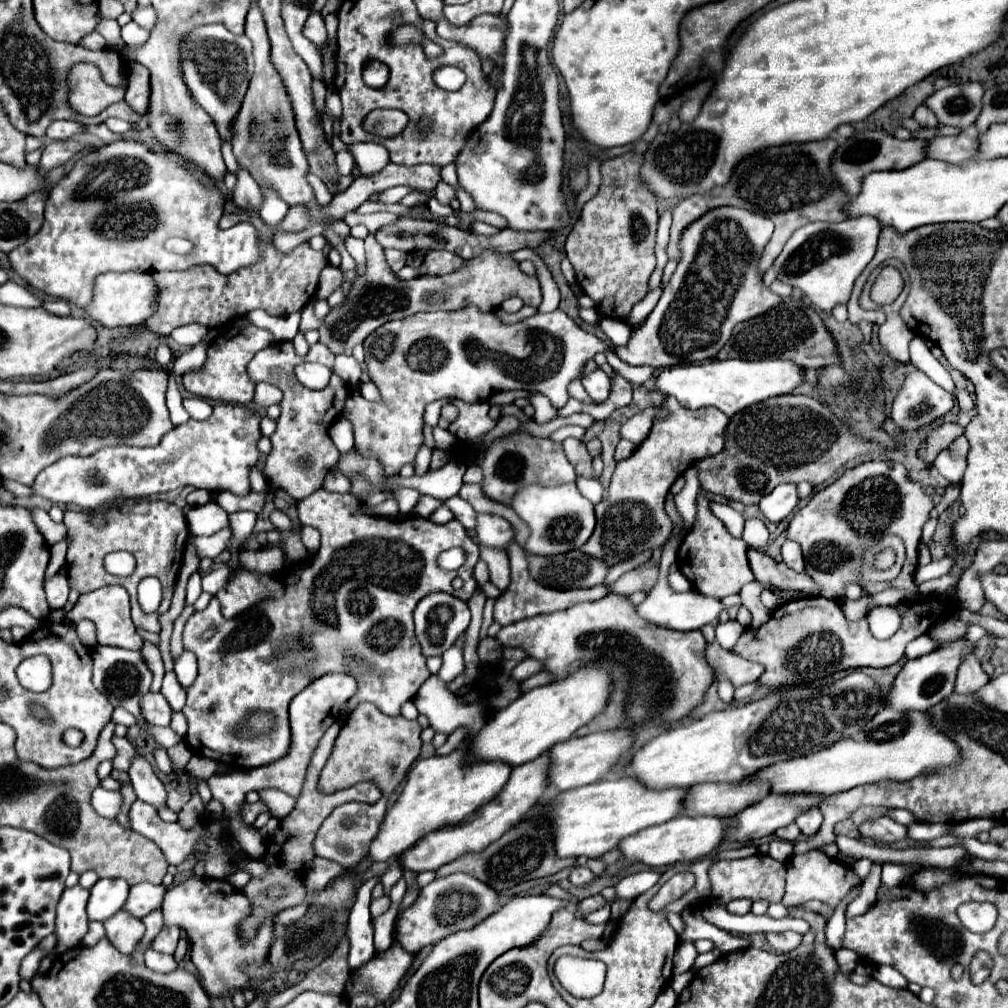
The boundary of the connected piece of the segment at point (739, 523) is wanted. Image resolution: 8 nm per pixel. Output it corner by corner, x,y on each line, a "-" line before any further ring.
710,503
710,511
714,511
714,515
724,523
724,527
730,531
730,535
742,537
746,519
736,509
732,509
728,503

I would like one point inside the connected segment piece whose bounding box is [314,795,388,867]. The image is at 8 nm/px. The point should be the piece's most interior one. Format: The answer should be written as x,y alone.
344,836

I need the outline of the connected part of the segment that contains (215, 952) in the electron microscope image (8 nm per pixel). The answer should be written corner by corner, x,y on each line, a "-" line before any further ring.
190,877
180,885
174,885
166,891
164,903
164,925
177,925
187,933
191,944
191,960
200,975
204,975
204,987
210,995
222,995
230,987
246,987
248,977
242,975
238,965
242,963
256,963
262,965
268,957
268,949
272,945
272,919
278,915
274,913
270,919
264,919
258,927
254,939
242,943
238,935
240,921
246,919
252,911
250,899
244,895
242,889
236,889
224,879
210,879
210,877

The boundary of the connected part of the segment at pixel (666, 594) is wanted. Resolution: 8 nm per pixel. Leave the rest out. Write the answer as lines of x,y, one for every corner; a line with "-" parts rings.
664,547
662,561
660,561
658,581
650,589
650,593
646,595
646,599
640,605
636,605
638,617
642,617
648,623
654,623
658,627
666,627
666,629
674,629
674,631
692,631
692,629
700,629
706,623
716,623
720,611
724,609
724,605
718,599
704,597
700,593
694,593
694,591
680,593
680,591
674,591
670,587
670,583
668,583
668,567
670,567
670,563
674,563
674,555
676,555
674,547

